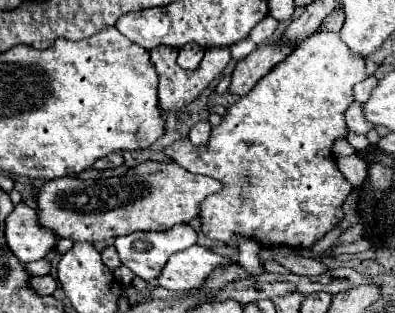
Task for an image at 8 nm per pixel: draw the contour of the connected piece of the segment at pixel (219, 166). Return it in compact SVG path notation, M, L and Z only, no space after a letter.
M322 31L322 33L314 33L310 35L308 39L304 39L290 57L286 57L282 63L278 63L268 75L264 75L256 85L254 89L238 99L234 105L230 105L226 109L226 117L222 119L220 125L212 127L212 133L210 133L210 139L204 147L194 147L190 143L190 139L180 139L180 141L174 141L170 147L164 149L164 153L168 155L170 161L182 165L184 169L188 169L190 173L200 173L200 175L206 175L206 177L212 177L216 181L222 183L222 189L220 193L212 193L208 195L202 203L200 203L200 223L202 223L202 233L214 241L220 241L220 243L226 243L226 245L234 245L238 241L238 237L244 237L244 239L250 239L250 241L256 241L260 245L284 245L284 247L292 247L292 249L310 249L316 241L320 241L328 231L332 231L342 219L344 219L344 211L342 211L342 205L344 201L348 199L348 195L352 193L352 185L348 183L348 179L340 173L338 165L336 165L336 157L332 153L332 145L336 139L342 139L348 135L348 125L344 121L344 111L348 109L348 105L354 101L354 91L352 87L358 83L358 81L364 81L368 77L366 73L366 65L364 65L364 57L356 57L356 53L352 53L348 49L348 45L338 37L338 33L334 31Z

